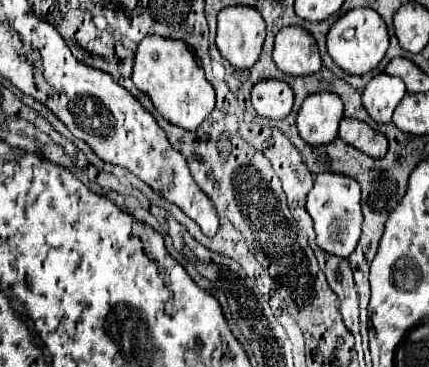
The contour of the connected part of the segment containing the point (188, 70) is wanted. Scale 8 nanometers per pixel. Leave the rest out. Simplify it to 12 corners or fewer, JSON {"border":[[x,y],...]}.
{"border":[[146,36],[132,80],[168,122],[198,128],[214,88],[184,40]]}

